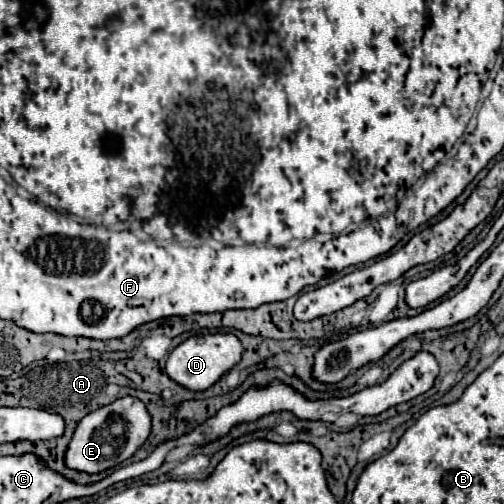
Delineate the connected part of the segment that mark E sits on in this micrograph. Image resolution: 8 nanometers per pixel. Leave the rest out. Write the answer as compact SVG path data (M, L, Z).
M118 398L116 402L102 406L82 418L74 430L74 436L64 454L64 464L78 472L100 474L108 468L114 468L128 460L138 446L146 442L150 434L150 414L138 398Z

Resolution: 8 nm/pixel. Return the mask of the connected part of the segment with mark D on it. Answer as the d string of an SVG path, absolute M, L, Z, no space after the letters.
M234 334L190 336L170 352L166 362L166 372L180 386L192 392L202 392L208 390L214 382L218 382L224 372L234 368L240 362L240 358L242 358L242 344Z

